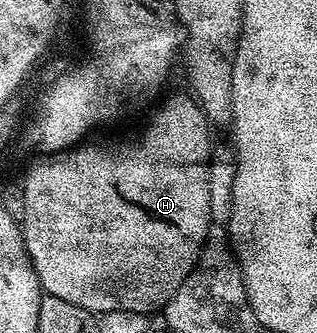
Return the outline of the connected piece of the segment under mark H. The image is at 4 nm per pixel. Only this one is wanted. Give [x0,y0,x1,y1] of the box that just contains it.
[21,96,212,315]

